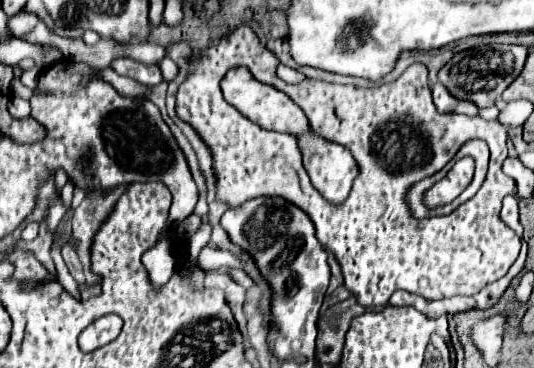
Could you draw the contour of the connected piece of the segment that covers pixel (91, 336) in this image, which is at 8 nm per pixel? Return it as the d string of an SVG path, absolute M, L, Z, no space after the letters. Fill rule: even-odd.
M115 314L102 316L84 328L78 336L78 344L82 352L92 352L108 342L112 342L120 334L123 326L122 319L115 319Z

